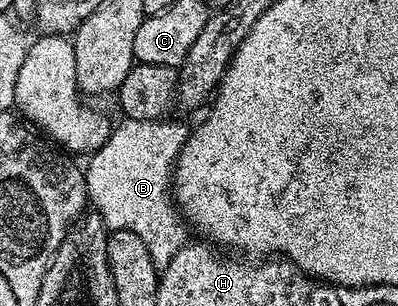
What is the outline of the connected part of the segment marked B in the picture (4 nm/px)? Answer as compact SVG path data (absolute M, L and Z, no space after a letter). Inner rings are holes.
M123 117L122 123L111 129L110 135L102 147L89 155L90 163L84 166L87 192L93 209L102 217L102 223L107 231L127 230L134 232L144 245L152 258L152 264L161 272L172 264L172 256L180 252L180 248L188 241L188 223L182 217L179 209L174 204L172 197L172 179L174 177L174 162L182 151L186 142L187 127L182 127L178 122L171 120L132 120Z

